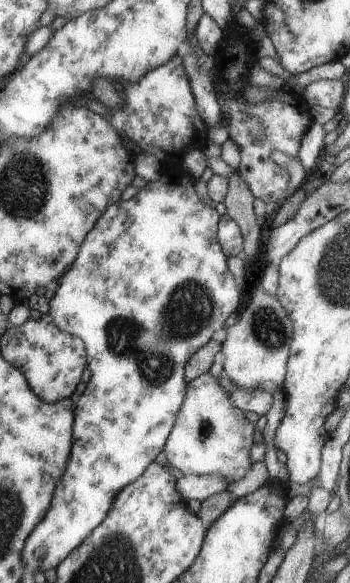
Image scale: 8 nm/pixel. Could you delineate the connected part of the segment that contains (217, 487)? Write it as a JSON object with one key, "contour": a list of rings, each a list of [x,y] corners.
{"contour":[[[184,475],[177,480],[176,486],[186,501],[198,499],[202,502],[212,495],[226,491],[229,484],[220,475]]]}

